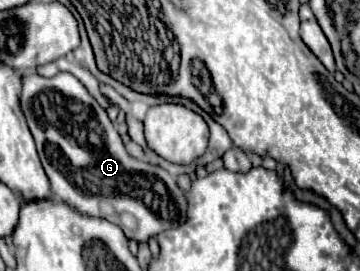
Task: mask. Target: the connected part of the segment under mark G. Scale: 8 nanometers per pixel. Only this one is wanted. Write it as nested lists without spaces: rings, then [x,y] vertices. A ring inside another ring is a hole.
[[[37,73],[23,77],[21,107],[33,133],[41,165],[49,177],[51,193],[55,197],[67,201],[69,205],[75,205],[75,209],[91,217],[107,217],[107,221],[121,227],[127,239],[143,243],[147,243],[149,237],[155,237],[155,233],[161,233],[163,229],[169,229],[171,225],[179,225],[179,221],[183,221],[187,201],[183,197],[183,191],[177,187],[175,177],[157,165],[133,159],[127,153],[107,111],[95,101],[95,97],[77,77],[73,77],[71,73],[57,73],[49,79]]]

